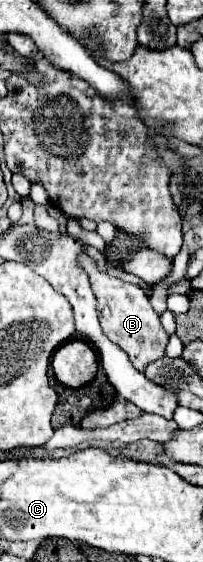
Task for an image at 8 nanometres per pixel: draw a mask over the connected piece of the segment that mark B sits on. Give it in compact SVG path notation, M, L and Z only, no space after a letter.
M82 253L78 257L80 267L88 273L90 283L92 283L92 291L98 299L98 313L100 313L100 325L104 335L116 343L122 351L126 351L126 355L130 357L132 365L142 371L150 361L156 361L158 357L164 355L164 349L168 345L168 333L164 331L156 311L152 309L146 293L136 285L136 283L128 283L122 281L118 277L108 275L106 271L100 271L98 265L94 263L94 259L86 253Z

